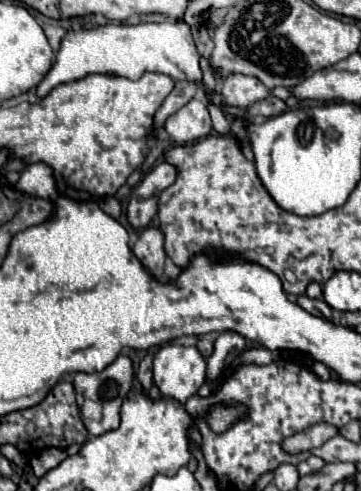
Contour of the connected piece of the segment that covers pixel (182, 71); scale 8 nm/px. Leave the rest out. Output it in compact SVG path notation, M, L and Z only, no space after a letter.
M164 21L164 23L140 23L140 25L126 25L126 23L106 23L94 27L90 31L76 29L68 31L62 41L60 51L56 53L56 61L44 81L36 87L36 97L46 97L56 85L70 83L82 79L90 73L110 73L122 75L130 79L142 77L146 71L156 71L170 75L176 81L192 81L202 85L202 69L198 65L198 51L192 39L190 25L184 21Z

